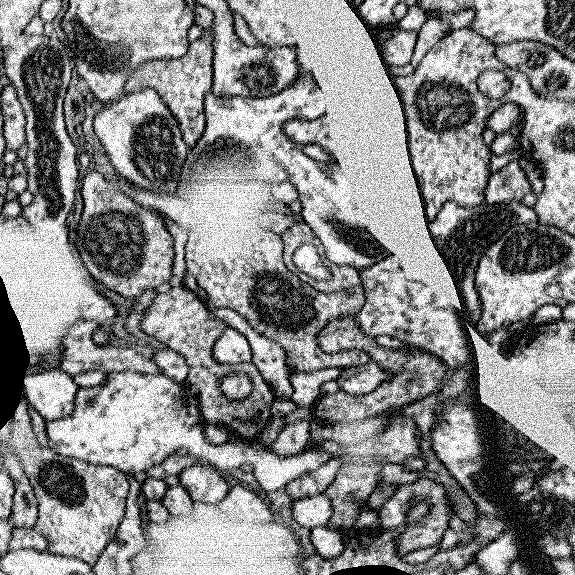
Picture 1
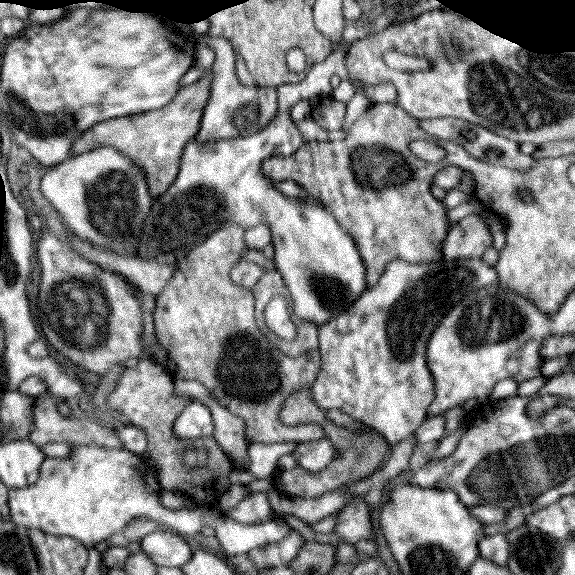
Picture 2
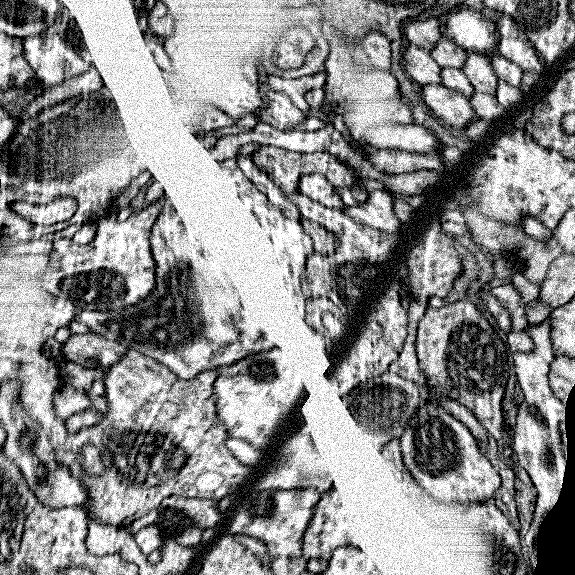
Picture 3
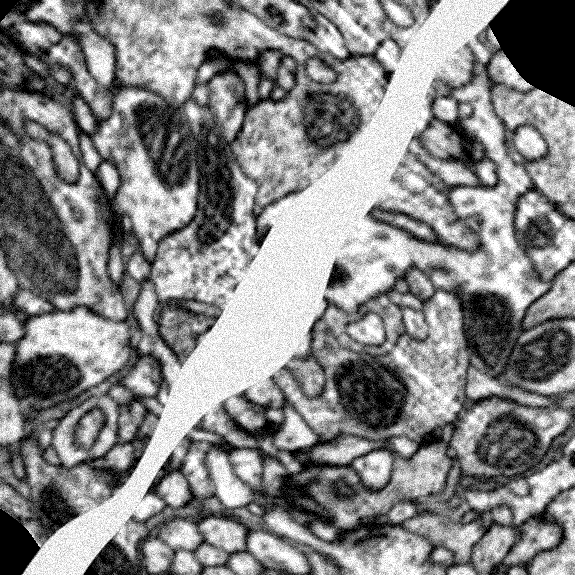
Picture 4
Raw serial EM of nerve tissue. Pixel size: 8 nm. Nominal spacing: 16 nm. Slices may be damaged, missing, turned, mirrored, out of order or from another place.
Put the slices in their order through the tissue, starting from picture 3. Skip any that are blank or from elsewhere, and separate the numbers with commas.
3, 4, 2, 1

